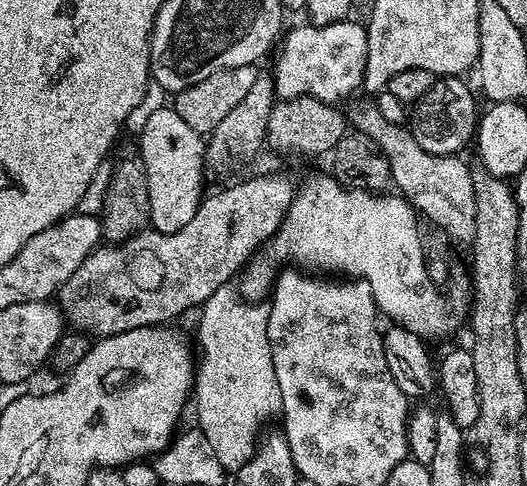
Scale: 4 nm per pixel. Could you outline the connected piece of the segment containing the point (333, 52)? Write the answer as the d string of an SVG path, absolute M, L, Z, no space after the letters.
M346 18L323 27L303 24L286 31L278 47L275 70L271 72L280 99L309 96L337 104L353 90L360 89L368 56L368 36L361 22L351 21Z

